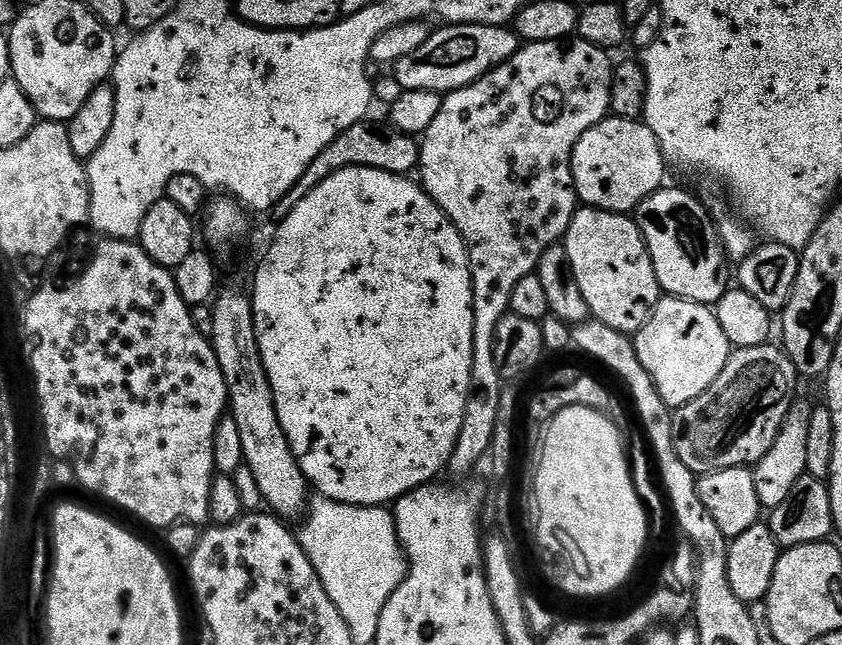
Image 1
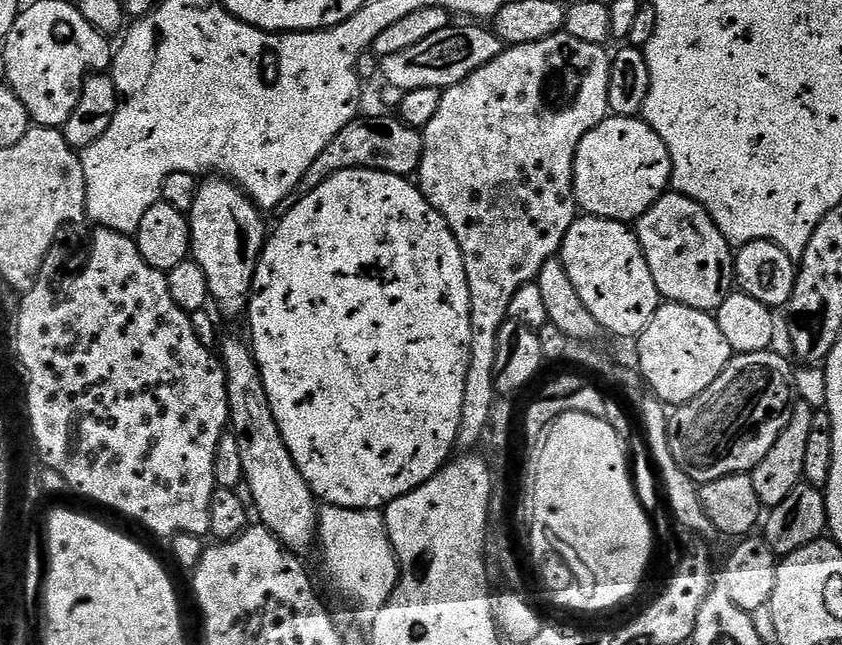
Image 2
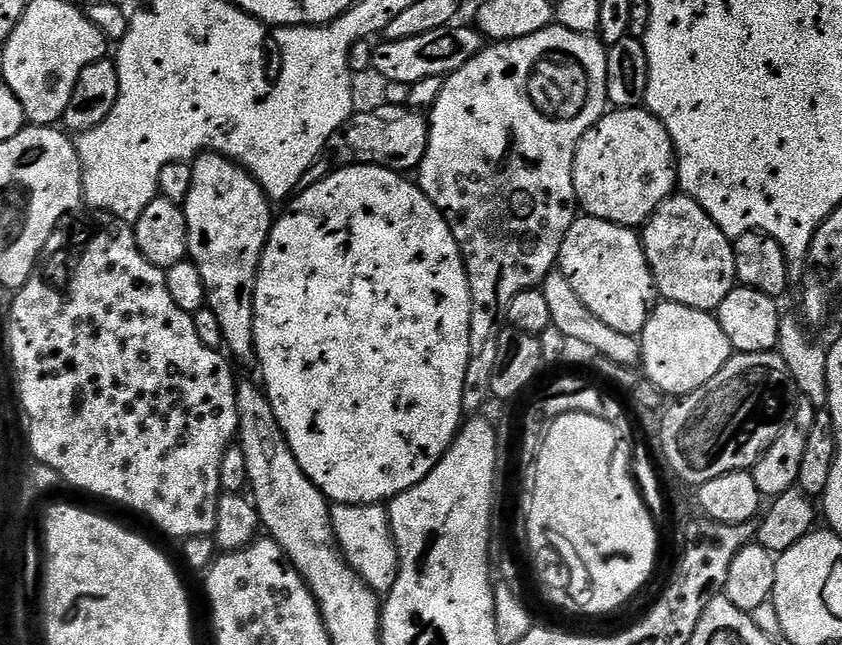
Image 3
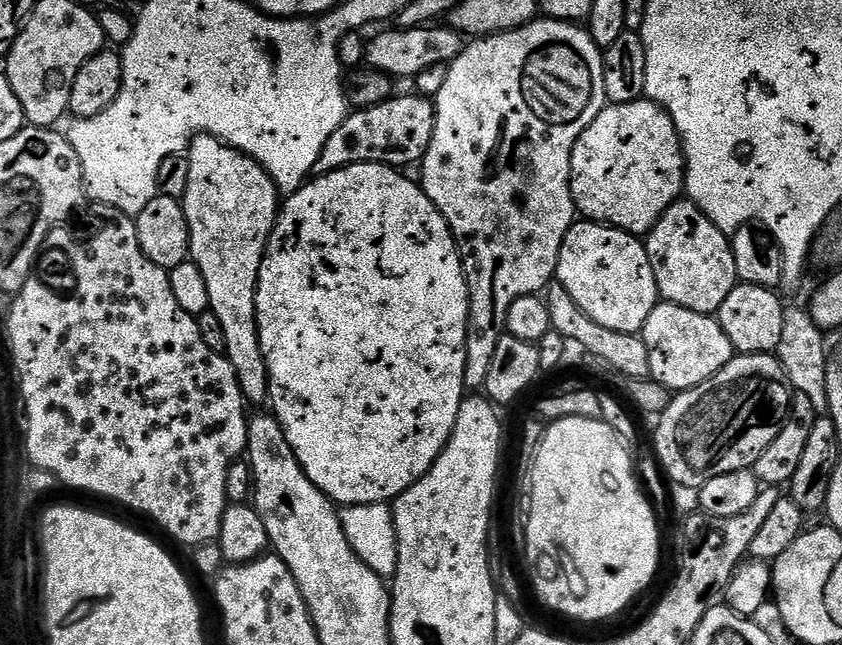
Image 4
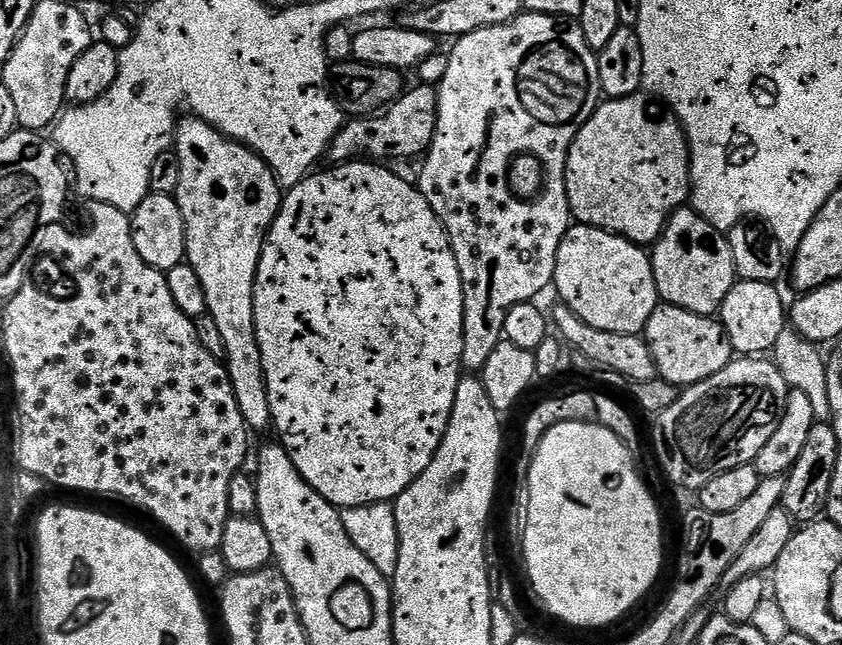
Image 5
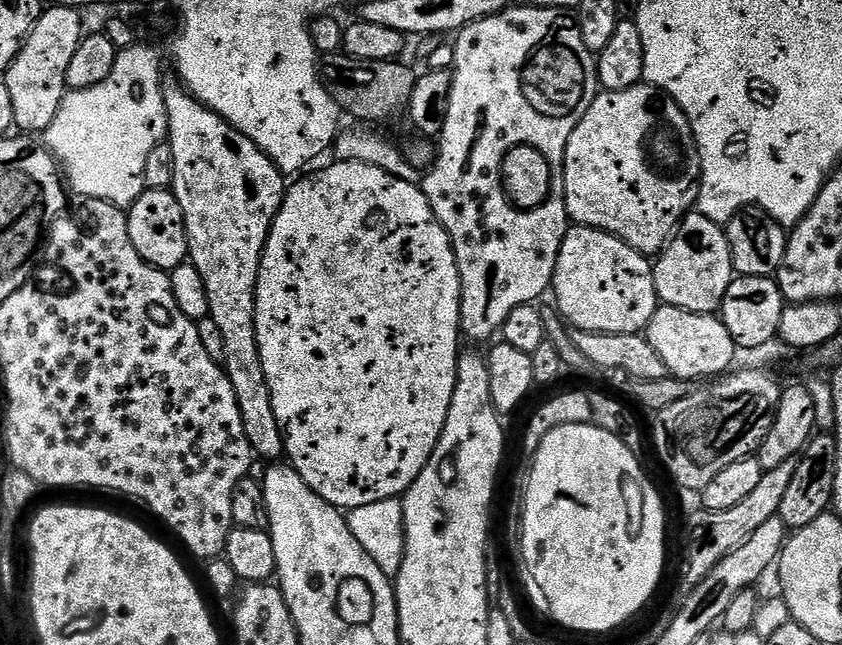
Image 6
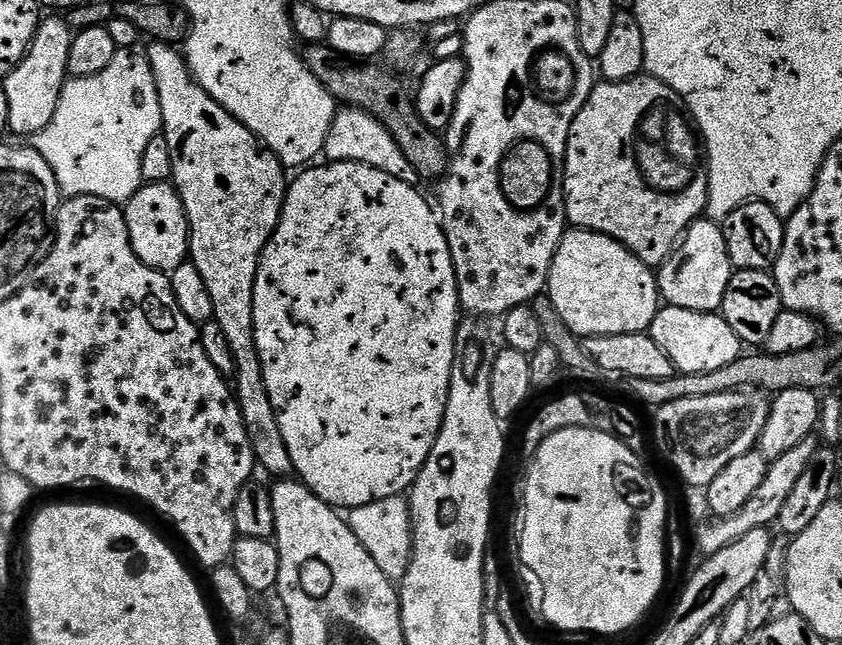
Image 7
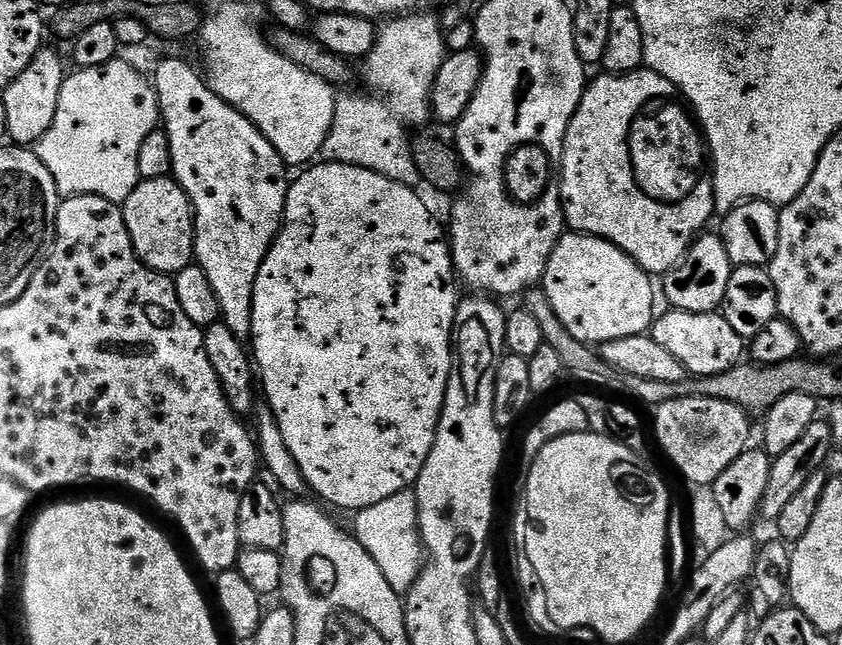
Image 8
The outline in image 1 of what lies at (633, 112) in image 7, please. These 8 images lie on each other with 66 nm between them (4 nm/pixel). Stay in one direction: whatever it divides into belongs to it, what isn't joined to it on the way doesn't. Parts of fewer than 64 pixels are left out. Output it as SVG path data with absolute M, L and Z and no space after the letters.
M612 116L598 121L593 128L586 130L572 151L572 181L576 187L576 199L581 205L601 208L603 212L635 213L637 206L650 194L654 194L665 183L664 168L666 161L664 151L649 130L647 123L640 120L624 120Z

